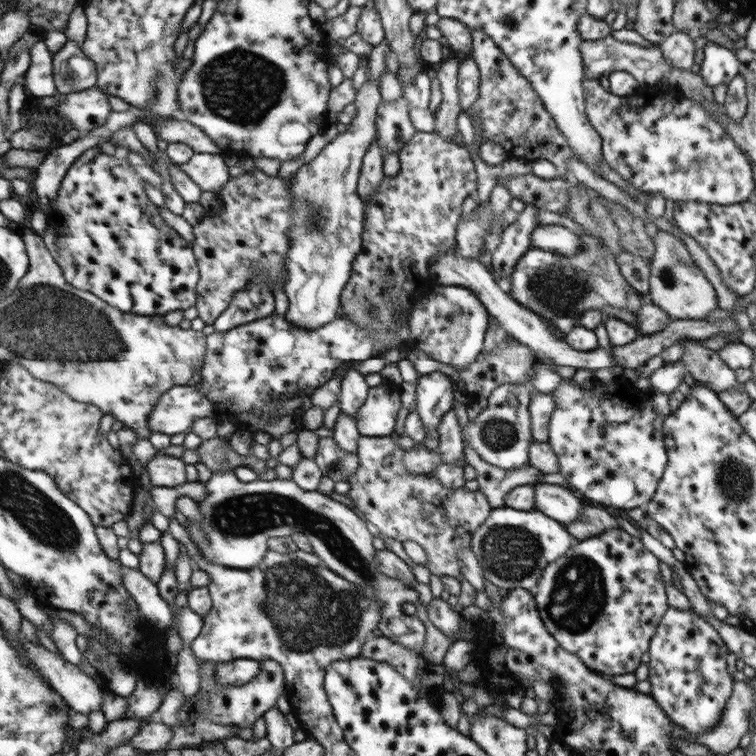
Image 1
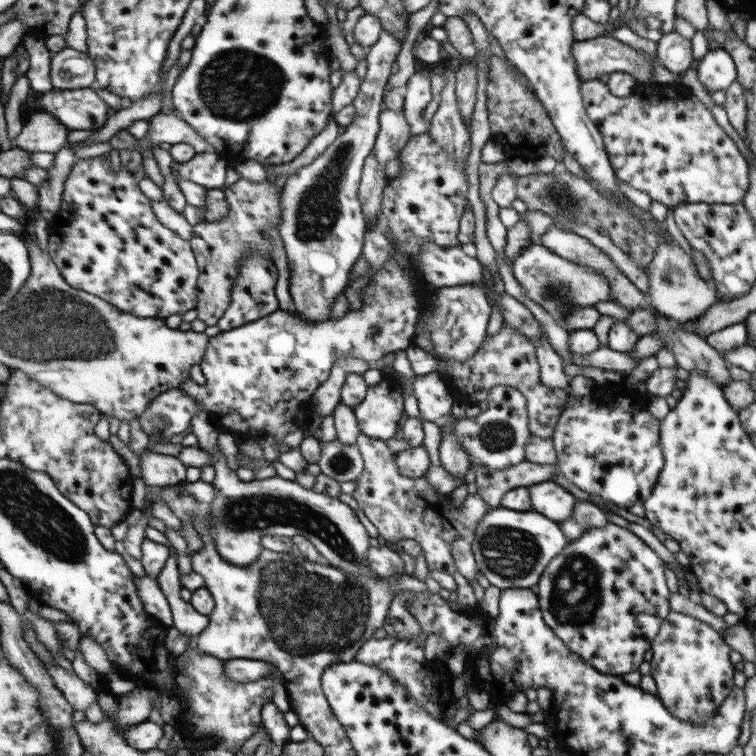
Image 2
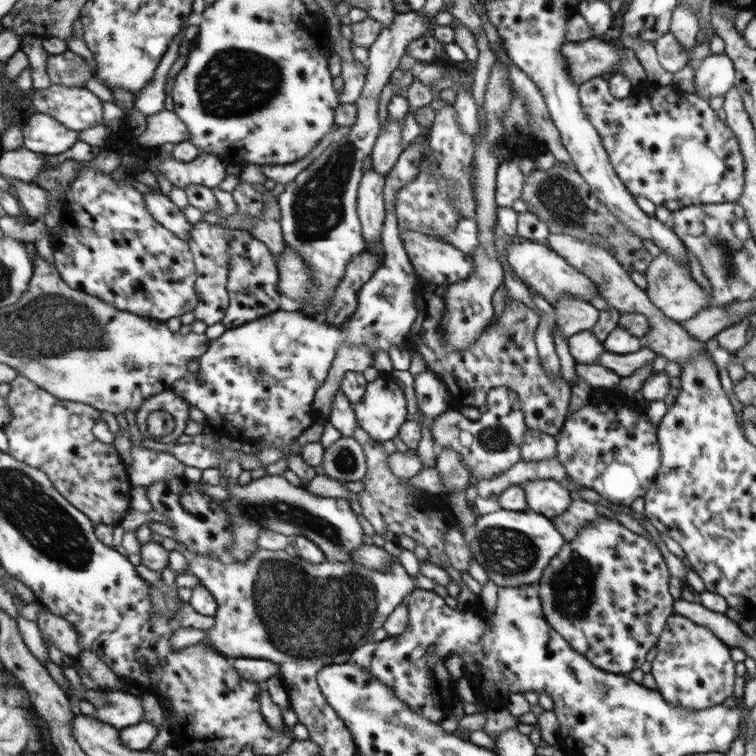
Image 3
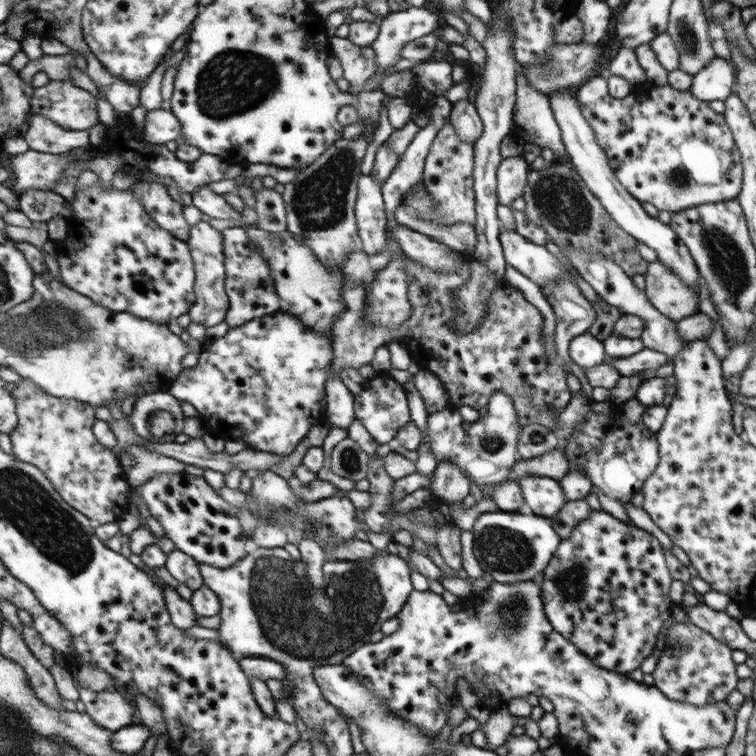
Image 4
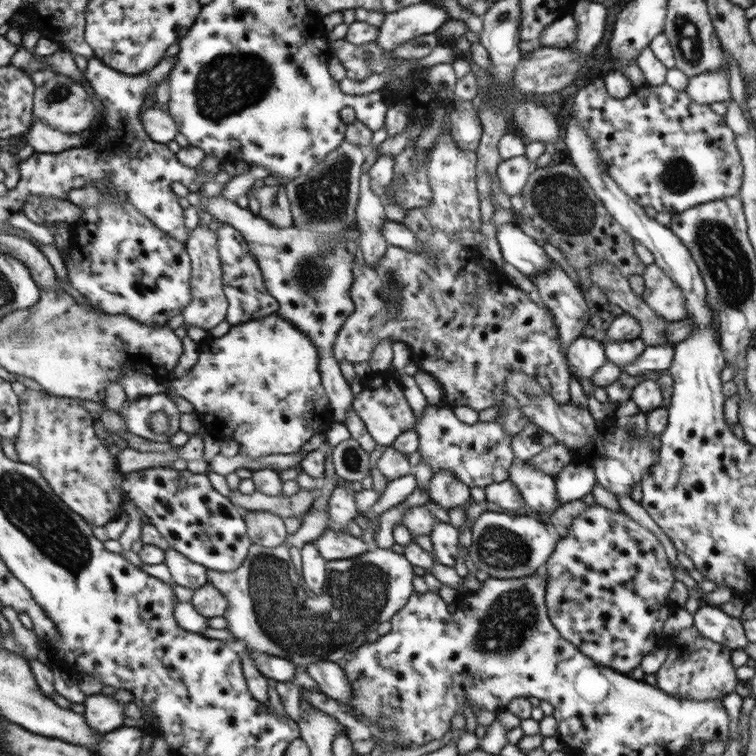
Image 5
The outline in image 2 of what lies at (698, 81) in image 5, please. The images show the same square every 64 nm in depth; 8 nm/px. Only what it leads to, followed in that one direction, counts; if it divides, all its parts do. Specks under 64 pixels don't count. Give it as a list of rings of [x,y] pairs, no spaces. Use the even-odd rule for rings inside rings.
[[[721,47],[709,49],[695,70],[706,96],[716,90],[726,90],[736,81],[736,64],[730,53]]]

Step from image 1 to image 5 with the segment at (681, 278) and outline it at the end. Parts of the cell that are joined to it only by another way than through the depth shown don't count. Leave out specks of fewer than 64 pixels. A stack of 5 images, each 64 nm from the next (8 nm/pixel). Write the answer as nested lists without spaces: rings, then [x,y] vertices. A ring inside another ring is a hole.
[[[652,263],[642,274],[645,289],[643,299],[668,322],[678,322],[688,318],[689,310],[684,301],[684,292],[663,268]]]

